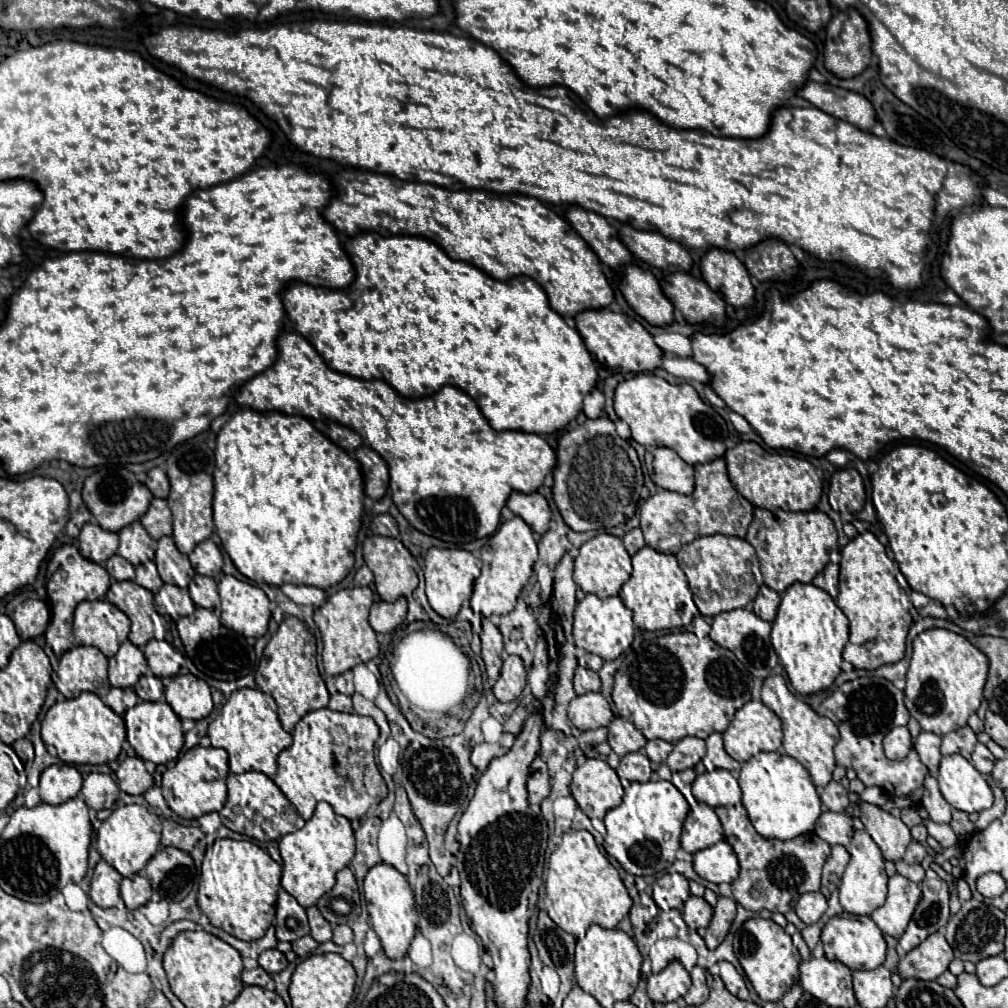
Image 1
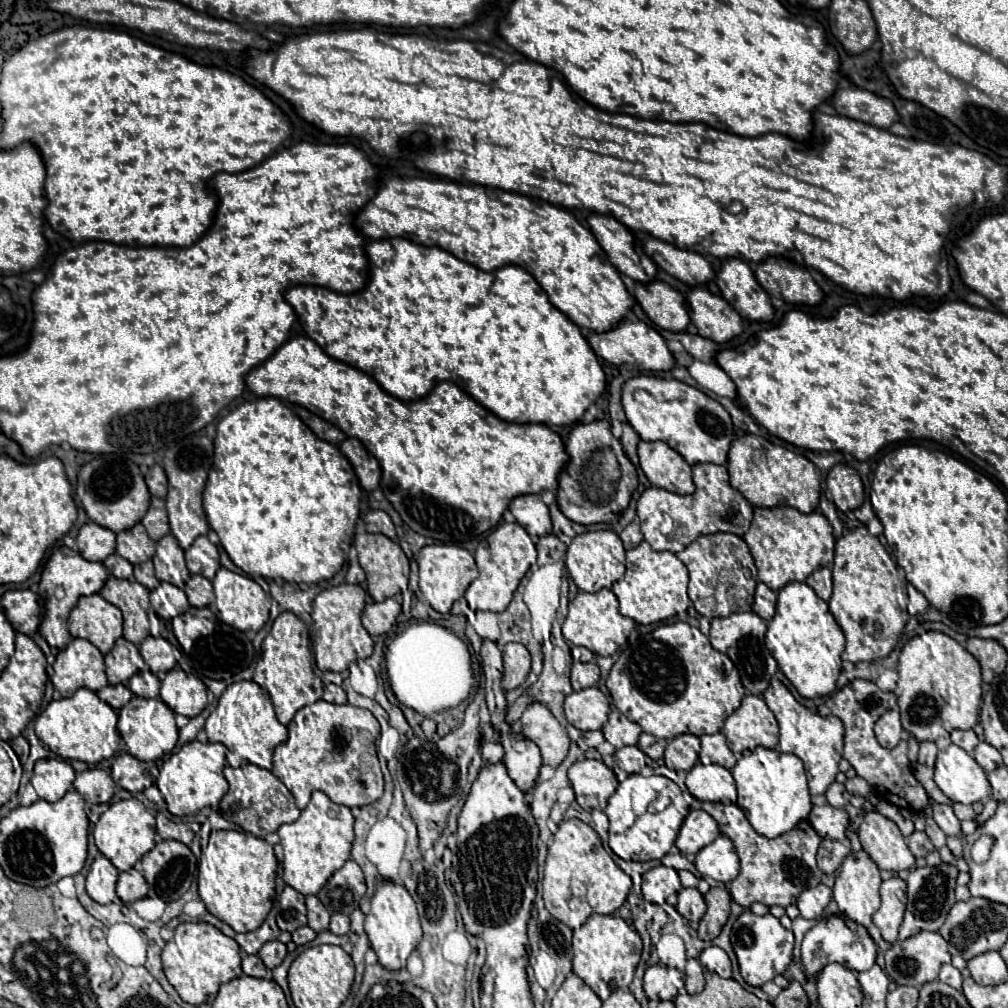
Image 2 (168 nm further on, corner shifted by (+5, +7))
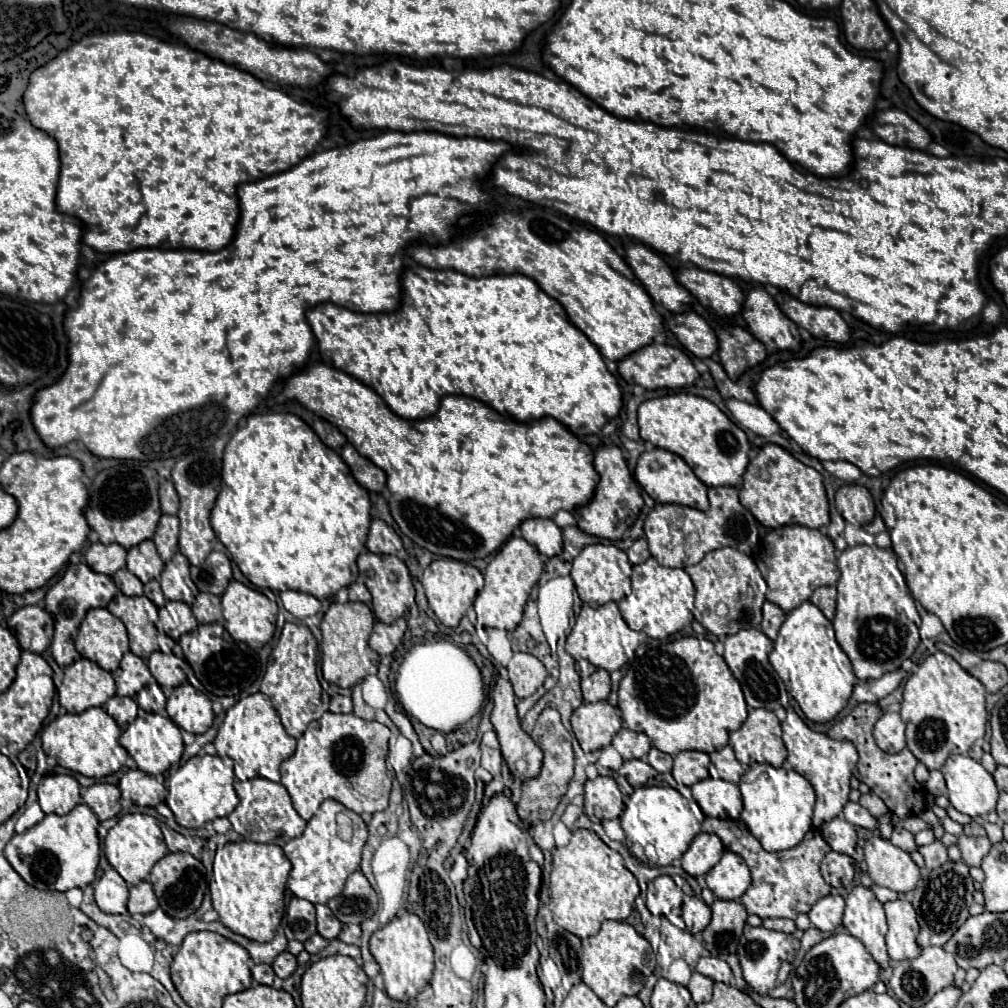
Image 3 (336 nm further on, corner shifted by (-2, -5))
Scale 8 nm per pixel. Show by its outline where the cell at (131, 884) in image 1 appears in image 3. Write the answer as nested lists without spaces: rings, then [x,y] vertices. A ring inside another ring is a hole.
[[[140,882],[130,888],[130,898],[128,898],[128,912],[132,916],[138,914],[150,914],[152,910],[158,908],[156,894],[152,890],[150,882]]]

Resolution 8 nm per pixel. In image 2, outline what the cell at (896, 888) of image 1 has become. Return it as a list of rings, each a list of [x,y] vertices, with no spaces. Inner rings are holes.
[[[889,878],[881,884],[881,908],[875,912],[873,922],[879,928],[883,940],[887,940],[889,944],[897,942],[897,934],[899,934],[899,926],[903,922],[903,912],[905,912],[905,904],[907,904],[907,884],[901,878]]]

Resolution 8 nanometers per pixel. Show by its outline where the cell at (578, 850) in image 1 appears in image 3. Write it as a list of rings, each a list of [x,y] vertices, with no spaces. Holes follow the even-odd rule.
[[[574,830],[568,846],[554,850],[554,864],[552,864],[552,876],[550,876],[550,910],[554,916],[554,922],[562,926],[564,930],[576,934],[578,938],[588,938],[592,934],[598,934],[600,924],[604,920],[626,920],[634,908],[634,900],[638,898],[640,888],[632,872],[624,866],[622,856],[608,848],[592,830]]]

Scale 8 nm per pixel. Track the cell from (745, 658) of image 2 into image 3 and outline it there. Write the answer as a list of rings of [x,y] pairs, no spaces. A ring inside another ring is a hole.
[[[740,630],[736,634],[730,634],[724,640],[724,660],[736,680],[742,686],[746,704],[750,708],[766,708],[766,710],[776,710],[788,706],[788,692],[772,664],[768,662],[768,654],[772,650],[772,640],[762,632],[762,630]]]

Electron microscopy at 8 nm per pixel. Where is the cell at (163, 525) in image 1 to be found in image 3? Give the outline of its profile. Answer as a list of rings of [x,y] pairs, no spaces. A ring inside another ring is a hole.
[[[162,514],[152,540],[162,560],[168,562],[174,556],[174,552],[178,552],[178,518],[170,514]]]

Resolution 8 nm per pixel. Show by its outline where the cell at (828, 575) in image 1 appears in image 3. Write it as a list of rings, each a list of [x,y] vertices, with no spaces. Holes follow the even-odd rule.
[[[820,586],[814,590],[814,594],[810,596],[810,602],[816,604],[824,616],[828,620],[834,618],[834,612],[836,612],[836,588],[834,586]]]

